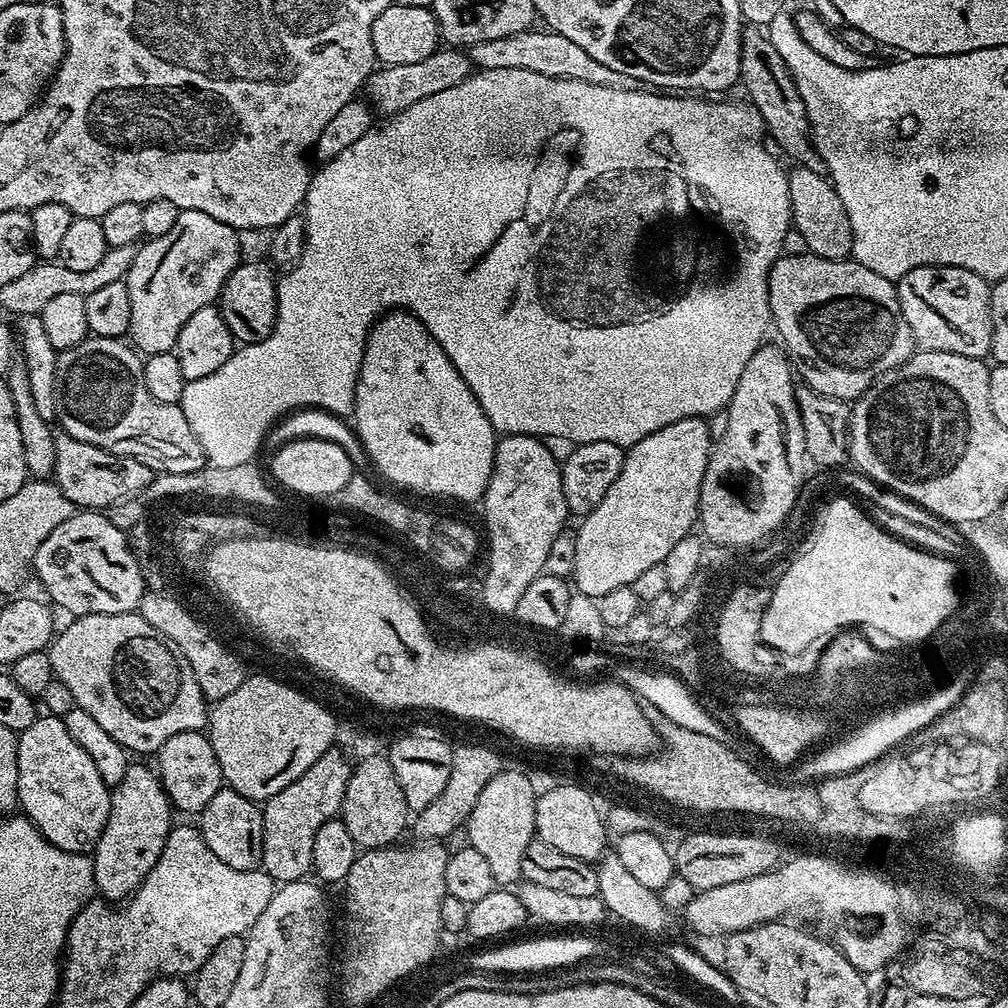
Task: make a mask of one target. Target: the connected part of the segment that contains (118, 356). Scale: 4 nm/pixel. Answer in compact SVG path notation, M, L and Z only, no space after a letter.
M89 334L82 342L78 342L78 346L70 346L55 353L54 387L58 393L56 420L64 427L61 428L63 435L72 436L78 442L90 442L90 446L98 446L119 456L135 456L145 462L155 462L155 471L160 474L189 474L190 471L198 471L206 464L204 451L190 430L190 422L186 422L186 414L179 404L158 402L150 390L146 390L141 357L135 347L124 343L123 339Z

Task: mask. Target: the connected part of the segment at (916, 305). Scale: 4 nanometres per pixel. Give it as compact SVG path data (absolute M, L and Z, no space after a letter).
M923 264L895 281L895 286L913 341L921 349L962 354L975 360L991 353L989 281L970 270L945 264Z

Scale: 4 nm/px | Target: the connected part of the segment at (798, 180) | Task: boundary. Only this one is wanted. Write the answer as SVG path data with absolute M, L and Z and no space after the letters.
M797 165L788 172L787 189L790 190L793 227L802 234L808 251L813 256L831 260L845 259L852 250L853 234L835 185L827 177Z

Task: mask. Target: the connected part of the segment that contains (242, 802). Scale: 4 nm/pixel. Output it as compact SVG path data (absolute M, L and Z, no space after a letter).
M222 786L198 813L198 820L206 846L210 846L210 850L214 850L216 857L222 858L226 866L234 866L234 870L257 870L261 867L264 813L257 801L238 794L238 790Z

